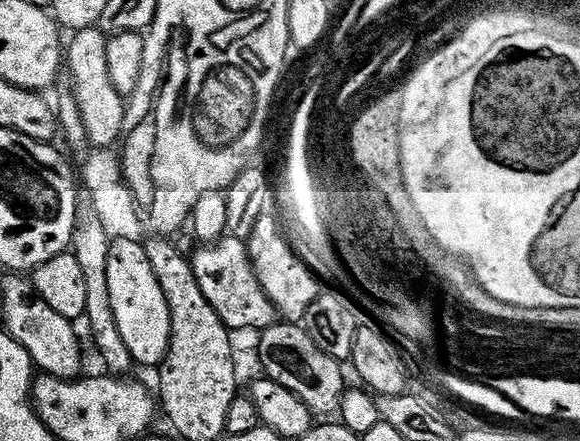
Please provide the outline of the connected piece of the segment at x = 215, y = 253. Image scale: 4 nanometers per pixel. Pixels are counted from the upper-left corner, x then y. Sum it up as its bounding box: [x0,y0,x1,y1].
[192,235,280,331]

